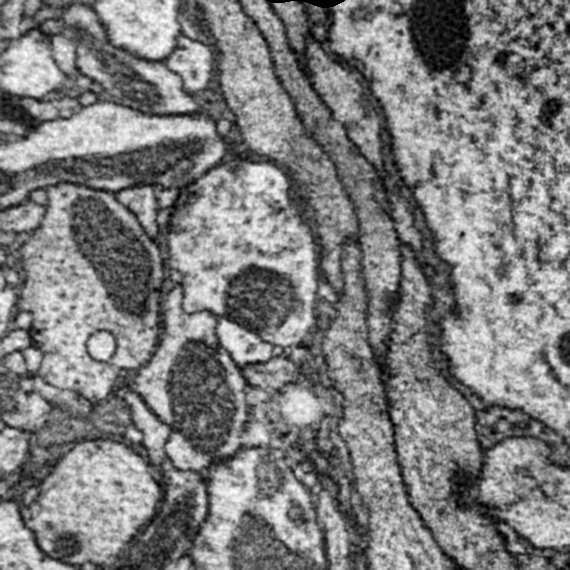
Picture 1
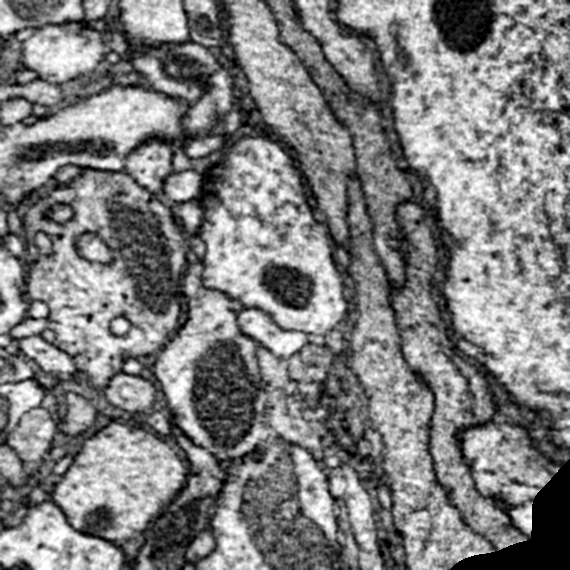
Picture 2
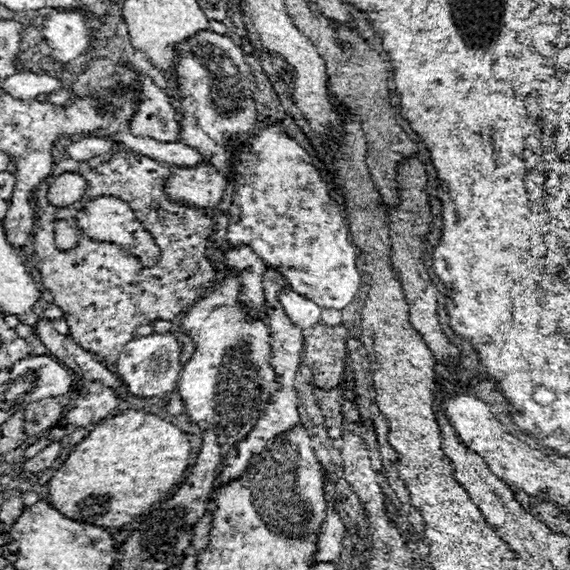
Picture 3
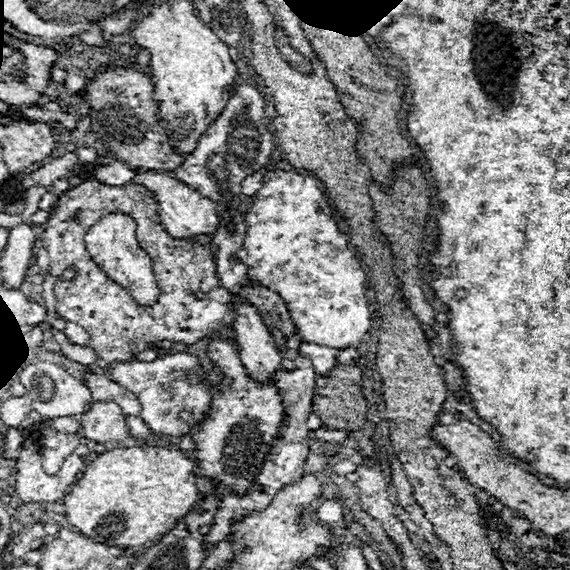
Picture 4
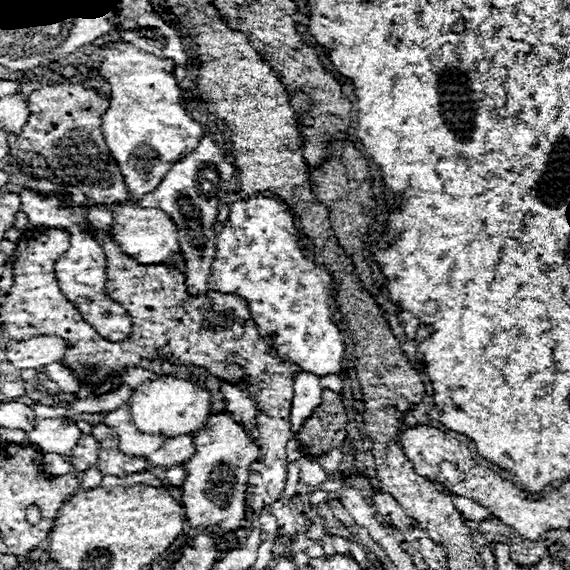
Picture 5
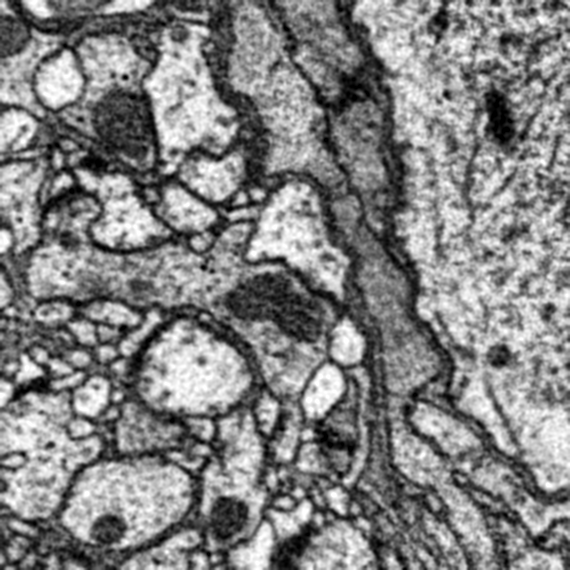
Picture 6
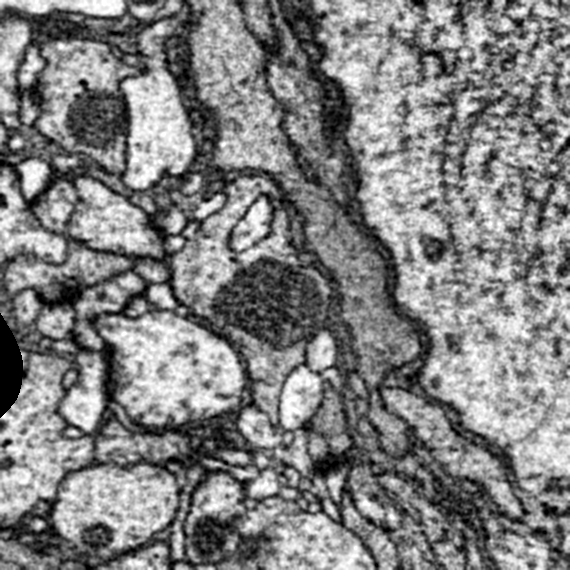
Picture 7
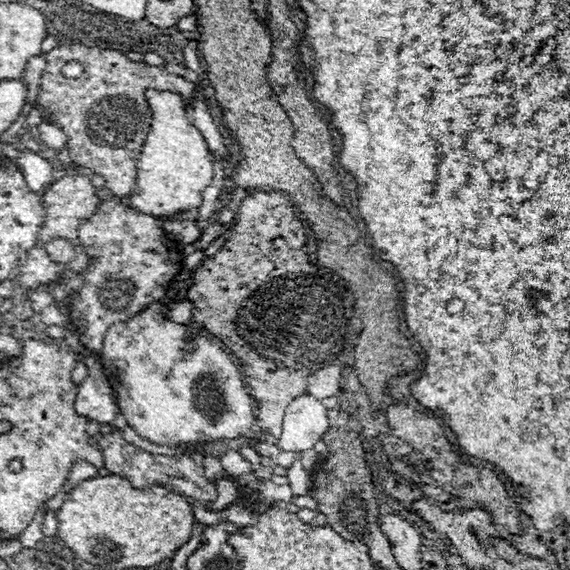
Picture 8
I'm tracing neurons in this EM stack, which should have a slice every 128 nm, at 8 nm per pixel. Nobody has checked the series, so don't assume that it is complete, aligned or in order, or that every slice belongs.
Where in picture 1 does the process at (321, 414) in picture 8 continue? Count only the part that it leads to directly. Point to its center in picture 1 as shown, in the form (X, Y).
(247, 349)

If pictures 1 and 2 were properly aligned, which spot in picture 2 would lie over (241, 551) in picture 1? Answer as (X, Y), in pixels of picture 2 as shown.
(264, 524)

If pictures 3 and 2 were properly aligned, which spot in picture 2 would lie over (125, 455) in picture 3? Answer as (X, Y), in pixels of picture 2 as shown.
(122, 473)

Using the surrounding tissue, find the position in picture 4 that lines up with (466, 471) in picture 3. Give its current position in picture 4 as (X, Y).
(475, 500)

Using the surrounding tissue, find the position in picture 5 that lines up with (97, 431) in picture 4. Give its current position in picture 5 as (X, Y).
(77, 466)

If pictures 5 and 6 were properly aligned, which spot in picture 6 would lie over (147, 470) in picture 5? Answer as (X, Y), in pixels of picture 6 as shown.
(164, 440)

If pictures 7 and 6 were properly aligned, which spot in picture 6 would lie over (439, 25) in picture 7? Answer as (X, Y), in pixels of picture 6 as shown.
(461, 38)

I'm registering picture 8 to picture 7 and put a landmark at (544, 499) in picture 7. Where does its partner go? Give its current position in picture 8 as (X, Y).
(557, 530)

